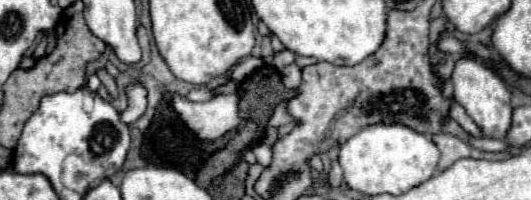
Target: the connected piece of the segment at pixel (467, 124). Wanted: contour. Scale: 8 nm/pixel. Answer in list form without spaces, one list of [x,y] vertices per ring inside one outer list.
[[[450,99],[450,101],[452,101],[452,105],[450,105],[450,117],[452,117],[454,121],[458,121],[458,123],[464,127],[464,131],[466,131],[466,133],[476,135],[476,137],[482,137],[480,129],[476,129],[476,125],[472,125],[472,119],[464,113],[464,109],[462,109],[454,99]]]

